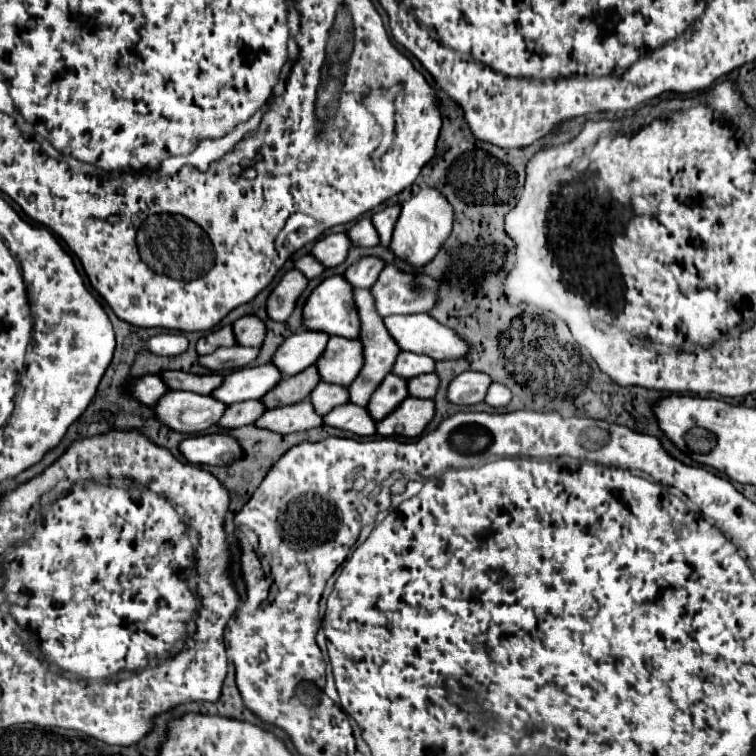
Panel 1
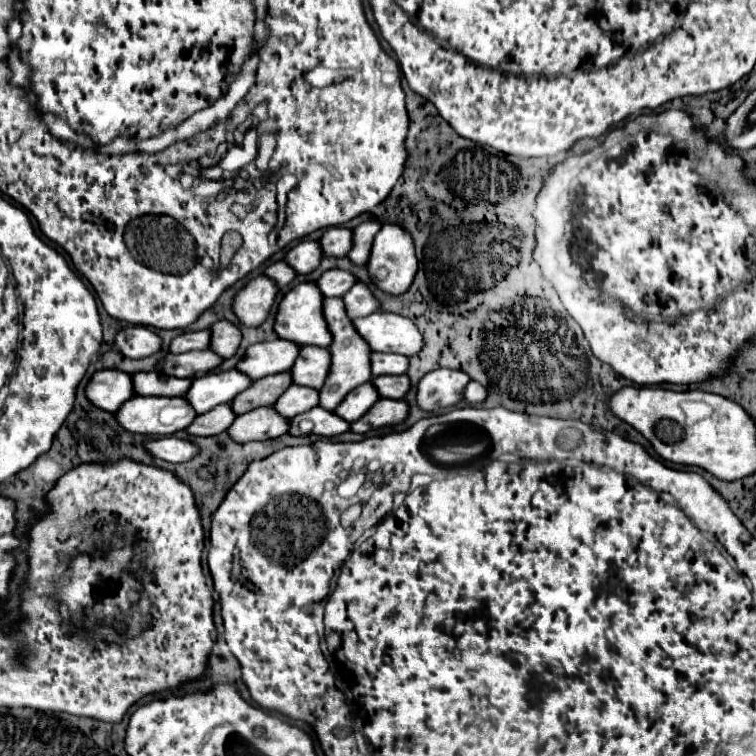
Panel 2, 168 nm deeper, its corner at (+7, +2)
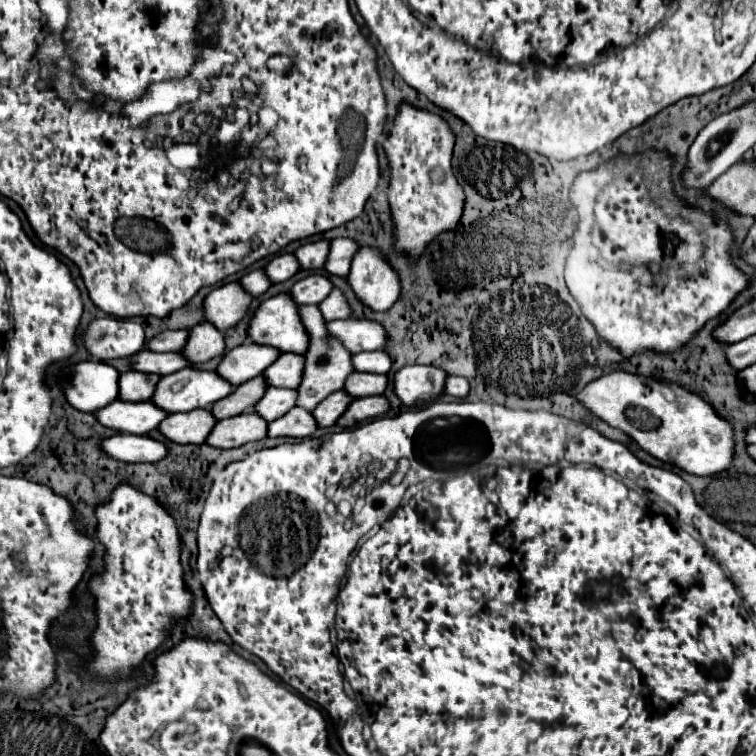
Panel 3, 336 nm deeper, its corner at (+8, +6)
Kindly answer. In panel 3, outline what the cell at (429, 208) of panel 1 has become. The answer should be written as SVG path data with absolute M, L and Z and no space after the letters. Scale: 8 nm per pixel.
M362 247L352 261L348 281L358 299L374 311L386 311L400 295L400 275L376 247Z

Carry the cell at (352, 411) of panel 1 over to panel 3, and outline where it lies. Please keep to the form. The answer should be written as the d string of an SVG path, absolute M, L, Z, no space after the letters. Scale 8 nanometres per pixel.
M294 407L268 425L268 437L310 437L316 429L314 415L304 407Z

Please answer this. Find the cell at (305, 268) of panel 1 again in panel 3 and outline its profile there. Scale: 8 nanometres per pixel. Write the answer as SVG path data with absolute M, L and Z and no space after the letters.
M254 269L254 271L250 271L250 273L246 273L242 279L240 279L240 283L242 283L242 287L248 291L248 293L252 293L252 295L262 295L264 291L268 291L268 287L272 285L272 281L268 279L268 275L266 275L266 271L264 269Z

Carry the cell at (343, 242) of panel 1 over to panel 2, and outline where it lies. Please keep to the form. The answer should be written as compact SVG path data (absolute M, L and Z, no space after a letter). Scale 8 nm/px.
M301 241L299 245L295 245L285 255L283 261L289 267L293 267L297 275L307 275L307 273L317 269L321 259L323 259L323 253L321 253L321 247L319 247L317 241Z

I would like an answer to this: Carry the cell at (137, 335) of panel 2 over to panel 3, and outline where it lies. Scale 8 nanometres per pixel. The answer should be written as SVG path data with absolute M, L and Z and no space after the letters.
M104 317L90 323L84 341L92 357L100 361L132 357L144 347L144 327L130 319Z

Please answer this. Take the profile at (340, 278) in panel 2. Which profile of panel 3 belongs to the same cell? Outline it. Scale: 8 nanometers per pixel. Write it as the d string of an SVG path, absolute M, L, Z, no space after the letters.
M308 275L306 279L294 283L294 287L290 289L292 299L298 305L310 305L310 303L322 303L328 293L334 289L332 281L324 275Z

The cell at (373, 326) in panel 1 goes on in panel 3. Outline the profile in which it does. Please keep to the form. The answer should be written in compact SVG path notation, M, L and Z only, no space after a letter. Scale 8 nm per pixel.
M318 305L300 307L300 317L310 335L310 347L306 351L306 369L304 369L304 379L298 387L298 403L296 405L304 407L308 411L314 411L316 405L322 403L330 393L344 389L344 379L348 379L348 375L352 375L356 369L352 367L352 353L338 339L332 339L328 335L326 319L320 319Z

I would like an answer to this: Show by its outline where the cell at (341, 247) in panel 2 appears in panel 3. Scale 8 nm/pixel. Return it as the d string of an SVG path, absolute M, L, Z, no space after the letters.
M320 239L320 241L310 241L304 243L294 255L300 261L302 269L320 269L324 267L324 259L328 257L328 239Z

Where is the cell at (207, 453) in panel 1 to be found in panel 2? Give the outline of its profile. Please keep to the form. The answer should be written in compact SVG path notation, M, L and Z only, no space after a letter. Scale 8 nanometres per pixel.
M177 437L149 439L143 443L143 447L147 449L149 455L169 461L169 463L185 463L197 453L197 447L193 447L193 443L177 439Z

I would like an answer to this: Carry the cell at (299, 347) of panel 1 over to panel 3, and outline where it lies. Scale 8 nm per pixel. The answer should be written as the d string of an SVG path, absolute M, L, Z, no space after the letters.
M242 343L224 355L216 371L226 381L238 387L240 383L246 383L264 373L264 369L268 369L278 357L280 351L276 351L274 347L264 347L258 343Z

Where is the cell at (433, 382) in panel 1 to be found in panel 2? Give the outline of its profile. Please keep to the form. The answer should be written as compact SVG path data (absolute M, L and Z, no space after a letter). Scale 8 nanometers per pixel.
M407 375L371 377L371 383L377 389L379 397L387 397L387 399L403 399L403 395L409 391L409 377Z

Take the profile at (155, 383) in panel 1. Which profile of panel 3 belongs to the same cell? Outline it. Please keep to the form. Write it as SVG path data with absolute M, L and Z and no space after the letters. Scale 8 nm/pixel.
M82 361L66 371L70 379L64 383L66 399L72 407L96 413L118 397L120 373L104 361Z

